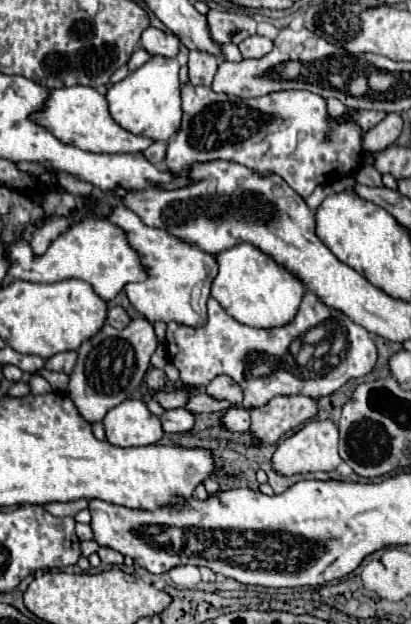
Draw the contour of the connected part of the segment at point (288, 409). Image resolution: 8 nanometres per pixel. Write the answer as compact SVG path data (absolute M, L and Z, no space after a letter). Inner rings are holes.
M275 396L265 406L251 408L251 436L257 444L275 444L305 420L317 416L319 404L309 396Z

